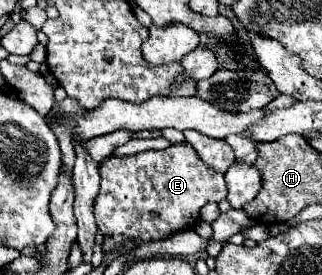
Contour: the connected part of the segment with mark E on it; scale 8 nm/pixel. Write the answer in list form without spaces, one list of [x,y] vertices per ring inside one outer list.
[[[187,142],[159,152],[139,152],[129,158],[109,156],[101,162],[99,172],[101,190],[95,198],[95,218],[99,230],[105,234],[105,254],[123,246],[127,240],[143,244],[193,228],[199,222],[199,210],[207,202],[221,202],[227,196],[223,174],[205,166]]]

